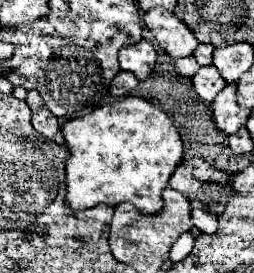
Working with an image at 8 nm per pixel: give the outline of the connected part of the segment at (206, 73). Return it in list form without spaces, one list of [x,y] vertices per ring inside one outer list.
[[[213,65],[201,67],[191,77],[191,83],[193,83],[197,95],[201,97],[201,101],[205,101],[205,103],[211,103],[215,99],[215,95],[225,87],[225,81],[221,79],[221,75],[217,75],[217,69]]]

